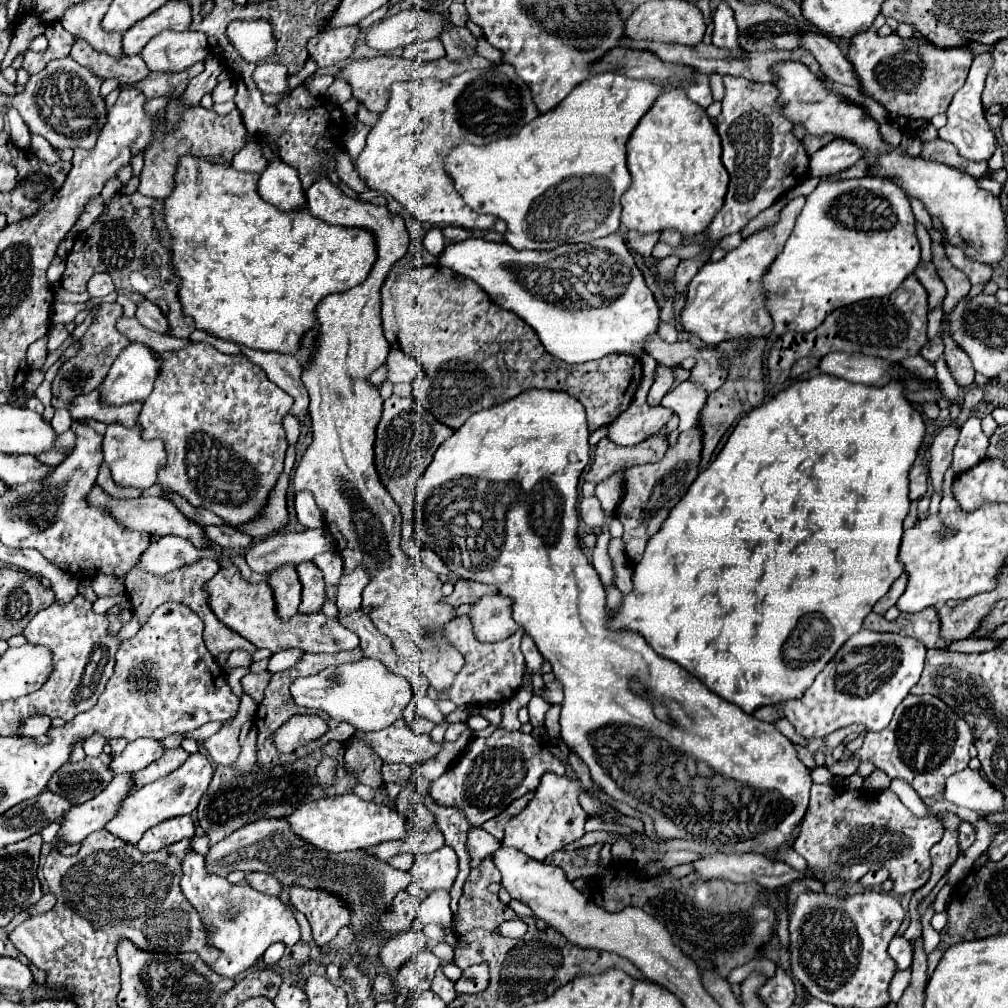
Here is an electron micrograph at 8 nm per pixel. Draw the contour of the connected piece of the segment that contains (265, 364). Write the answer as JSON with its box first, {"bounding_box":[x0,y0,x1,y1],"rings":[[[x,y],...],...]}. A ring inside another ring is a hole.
{"bounding_box":[240,346,308,418],"rings":[[[240,346],[240,350],[250,362],[260,366],[274,384],[278,384],[284,392],[288,392],[294,398],[294,406],[292,406],[290,414],[294,414],[296,418],[308,414],[308,392],[300,380],[302,366],[296,360],[296,356],[252,350],[252,348],[244,348],[244,346]]]}

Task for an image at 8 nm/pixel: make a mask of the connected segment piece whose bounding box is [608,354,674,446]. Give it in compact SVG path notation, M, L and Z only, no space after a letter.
M645 354L641 358L641 365L643 377L632 404L628 406L628 410L624 410L624 414L620 414L620 418L616 418L616 422L608 426L608 438L622 446L634 446L636 442L658 434L664 428L664 424L674 416L674 410L648 406L647 393L657 362L652 356Z

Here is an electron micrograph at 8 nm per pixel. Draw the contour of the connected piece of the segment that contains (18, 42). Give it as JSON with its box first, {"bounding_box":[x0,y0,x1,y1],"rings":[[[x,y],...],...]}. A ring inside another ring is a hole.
{"bounding_box":[2,16,46,68],"rings":[[[24,16],[24,18],[20,18],[18,24],[16,24],[16,30],[14,30],[14,36],[12,36],[8,54],[6,54],[4,62],[2,62],[2,68],[10,66],[12,60],[14,60],[20,52],[26,52],[30,40],[32,40],[34,36],[42,34],[44,30],[46,30],[46,26],[44,26],[44,22],[42,22],[40,18],[36,18],[36,16]]]}

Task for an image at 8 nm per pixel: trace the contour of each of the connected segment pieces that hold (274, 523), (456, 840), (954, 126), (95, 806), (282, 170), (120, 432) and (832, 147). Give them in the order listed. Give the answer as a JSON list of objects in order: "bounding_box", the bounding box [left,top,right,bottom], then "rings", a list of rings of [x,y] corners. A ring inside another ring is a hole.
[{"bounding_box":[240,474,288,538],"rings":[[[280,474],[276,488],[262,512],[262,516],[246,526],[242,526],[240,530],[254,536],[254,538],[262,538],[268,534],[278,532],[286,522],[288,522],[288,512],[286,512],[286,488],[288,488],[288,474]]]},{"bounding_box":[420,782,470,912],"rings":[[[430,782],[424,784],[424,790],[420,790],[420,802],[436,816],[438,820],[438,828],[442,830],[444,838],[446,838],[446,844],[450,848],[454,848],[454,852],[458,854],[458,860],[460,860],[460,872],[458,872],[458,878],[450,890],[450,898],[452,898],[452,904],[450,908],[456,912],[458,910],[458,900],[462,896],[462,888],[464,888],[464,882],[468,880],[468,874],[470,874],[470,856],[466,852],[466,832],[468,832],[468,820],[466,816],[462,814],[462,810],[454,808],[450,810],[450,806],[440,806],[438,802],[432,800],[432,796],[428,794],[428,788],[430,788]]]},{"bounding_box":[938,46,996,160],"rings":[[[990,46],[986,52],[982,52],[974,58],[974,64],[970,68],[966,84],[954,94],[954,100],[948,108],[948,122],[944,128],[938,130],[938,136],[946,142],[952,142],[958,148],[958,152],[968,160],[988,160],[994,152],[996,138],[994,138],[994,132],[990,130],[990,126],[984,118],[984,106],[980,102],[980,94],[984,90],[984,82],[986,82],[986,76],[990,72],[992,64],[994,62],[992,62],[992,46]]]},{"bounding_box":[54,774,134,846],"rings":[[[118,774],[110,782],[110,786],[102,790],[100,796],[80,806],[72,806],[62,822],[62,828],[54,840],[54,846],[58,840],[68,844],[78,844],[88,834],[102,830],[108,824],[108,818],[114,818],[116,810],[120,810],[120,804],[132,794],[132,788],[134,788],[132,774]]]},{"bounding_box":[258,160,306,210],"rings":[[[282,160],[268,162],[258,178],[258,192],[274,206],[280,206],[280,210],[296,210],[298,206],[306,206],[296,170]]]},{"bounding_box":[104,422,164,488],"rings":[[[118,422],[106,426],[104,434],[104,462],[110,466],[112,478],[120,486],[134,486],[134,488],[150,488],[156,482],[158,464],[164,464],[164,444],[152,444],[142,438],[140,424],[128,428]]]},{"bounding_box":[808,140,862,178],"rings":[[[832,140],[828,146],[822,146],[810,154],[808,178],[828,178],[838,172],[848,170],[862,158],[862,152],[846,140]]]}]

